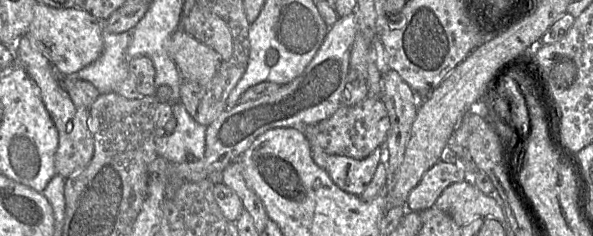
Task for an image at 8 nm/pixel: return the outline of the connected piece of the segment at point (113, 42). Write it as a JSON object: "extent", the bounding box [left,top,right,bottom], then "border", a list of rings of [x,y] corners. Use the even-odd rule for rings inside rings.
{"extent":[74,30,132,94],"border":[[[102,30],[104,48],[101,56],[74,77],[91,83],[100,94],[115,92],[130,74],[127,48],[132,31],[113,34]]]}

